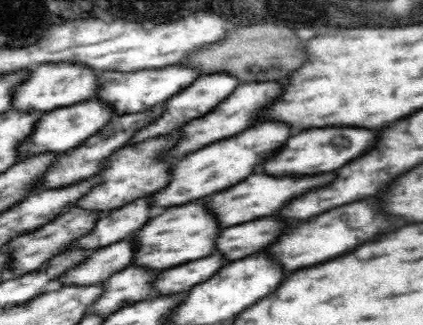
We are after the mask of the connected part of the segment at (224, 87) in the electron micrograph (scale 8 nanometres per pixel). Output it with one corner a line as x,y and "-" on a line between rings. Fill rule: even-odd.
227,71
211,73
210,75
204,74
202,77
197,78
189,88
185,88
183,92
175,94
173,98
169,98
169,100
165,102
167,110
163,112
163,116
161,116
159,120
155,120
151,126
147,126
147,128
143,128
141,132
137,132
137,136
135,136
129,144
169,134
171,133
171,130
183,128
183,126
189,124
191,120
197,120
197,118
207,116
209,112
217,110
215,106
219,106
219,104
221,104
221,102
223,102
233,90
235,90
235,86
239,86
239,84
241,84
239,77
231,76

